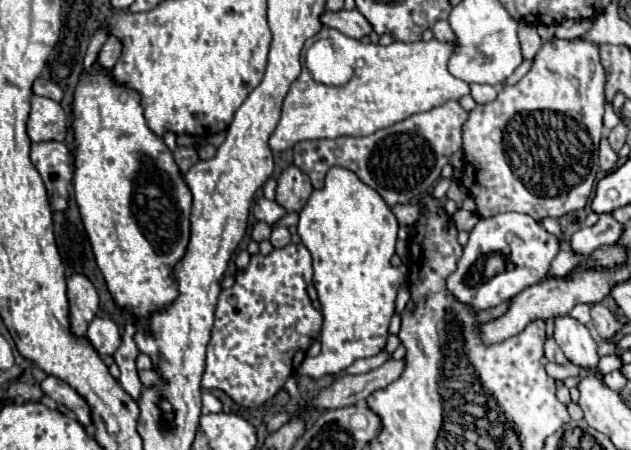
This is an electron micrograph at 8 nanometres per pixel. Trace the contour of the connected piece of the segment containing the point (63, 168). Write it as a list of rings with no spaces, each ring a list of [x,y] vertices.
[[[39,142],[31,146],[31,162],[39,170],[53,210],[65,212],[73,186],[73,152],[61,142]]]

